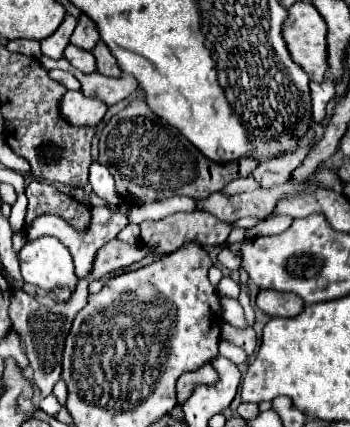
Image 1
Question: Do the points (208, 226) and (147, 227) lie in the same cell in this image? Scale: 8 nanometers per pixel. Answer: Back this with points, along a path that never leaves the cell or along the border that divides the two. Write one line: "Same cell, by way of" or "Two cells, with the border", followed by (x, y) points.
Same cell, by way of (179, 223)

